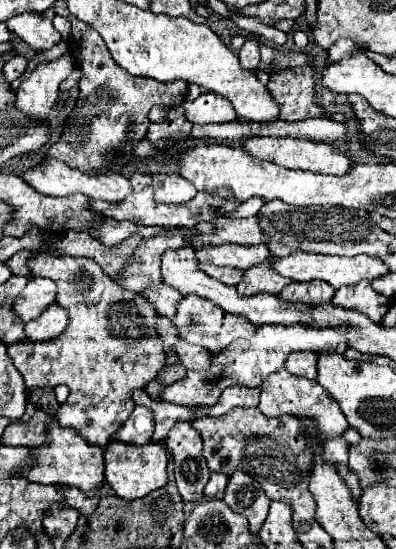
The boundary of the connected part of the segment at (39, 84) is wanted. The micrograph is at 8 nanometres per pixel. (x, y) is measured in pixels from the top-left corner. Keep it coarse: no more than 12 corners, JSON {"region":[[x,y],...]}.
{"region":[[42,60],[16,90],[16,106],[46,120],[60,82],[76,68]]}

